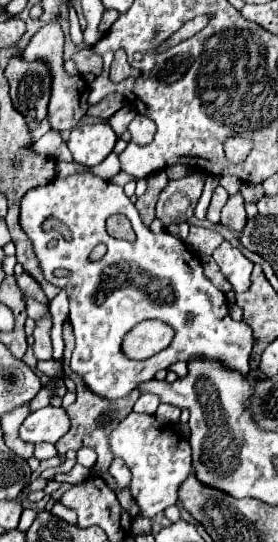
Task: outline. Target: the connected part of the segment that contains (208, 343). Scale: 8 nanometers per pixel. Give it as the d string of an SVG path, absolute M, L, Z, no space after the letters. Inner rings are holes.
M83 169L77 171L65 179L55 179L49 185L35 187L27 191L27 195L21 201L21 227L27 233L27 237L33 243L33 253L39 261L39 267L45 275L45 279L51 285L57 285L69 293L69 321L73 325L73 333L77 339L73 357L71 357L71 369L85 381L85 385L95 391L97 395L103 395L105 399L119 399L133 389L139 387L143 381L151 381L157 371L167 369L169 365L177 361L189 361L193 355L205 355L209 359L219 359L227 363L227 367L237 369L241 373L249 373L249 355L253 347L253 335L251 327L243 321L233 321L229 315L229 305L225 295L203 275L201 261L195 253L191 253L183 241L169 235L167 231L151 233L139 219L139 213L135 211L135 205L129 201L129 197L123 193L123 187L105 181L101 177L95 177L91 171ZM113 213L123 213L135 231L135 241L123 241L113 239L105 231L105 221ZM47 217L55 217L61 223L65 223L71 229L73 239L65 241L61 233L57 231L43 231L41 223ZM55 239L55 247L47 247L47 243ZM97 243L107 245L107 255L99 261L89 261L89 255ZM145 319L159 319L175 329L175 339L171 345L143 361L129 359L121 345L123 337L141 321Z

